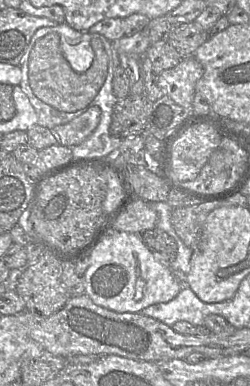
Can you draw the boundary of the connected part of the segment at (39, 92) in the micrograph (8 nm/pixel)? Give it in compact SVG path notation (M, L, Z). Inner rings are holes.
M65 22L53 27L39 28L33 34L21 60L22 79L19 85L37 114L37 124L52 130L70 122L91 106L98 106L101 110L100 121L94 132L79 145L69 147L73 154L70 160L93 160L107 164L111 162L108 157L116 154L122 139L112 137L109 127L113 107L118 101L113 93L112 79L114 70L119 65L118 53L114 50L113 43L101 34L77 31Z

